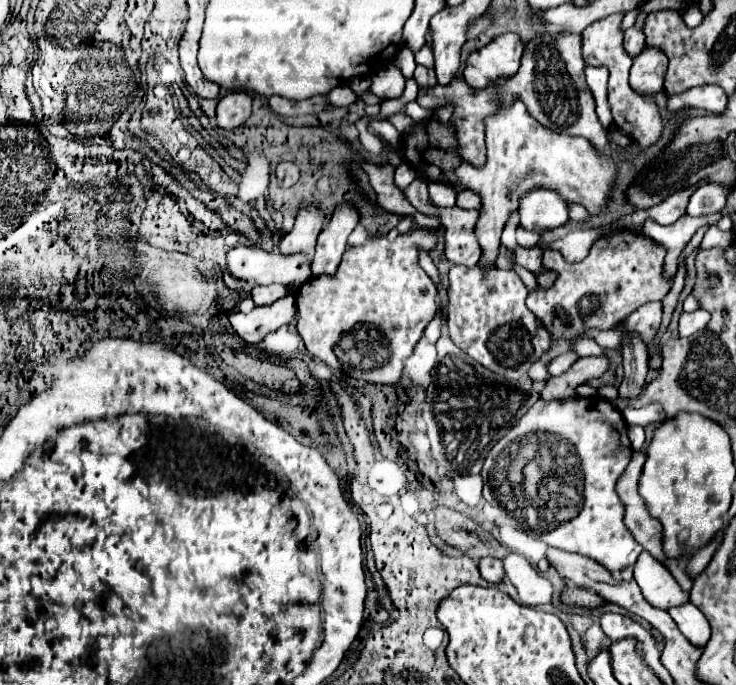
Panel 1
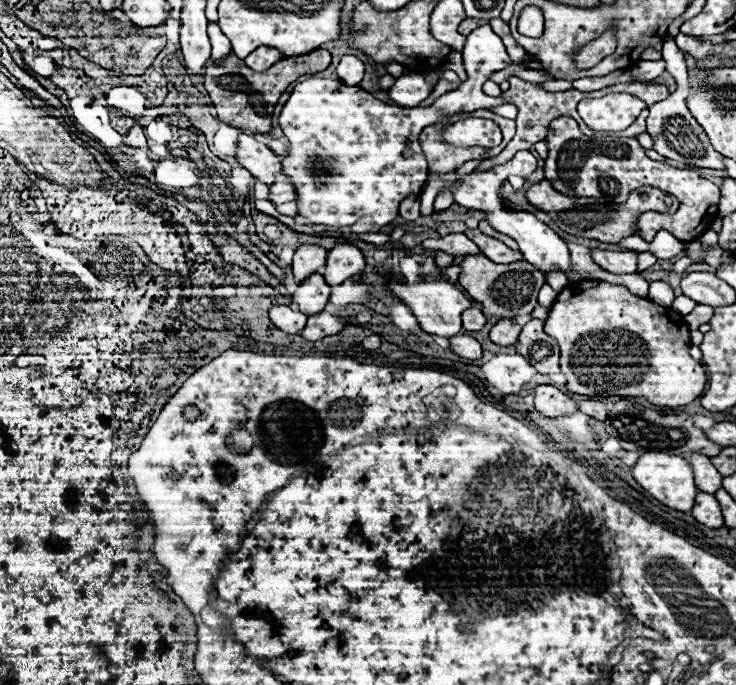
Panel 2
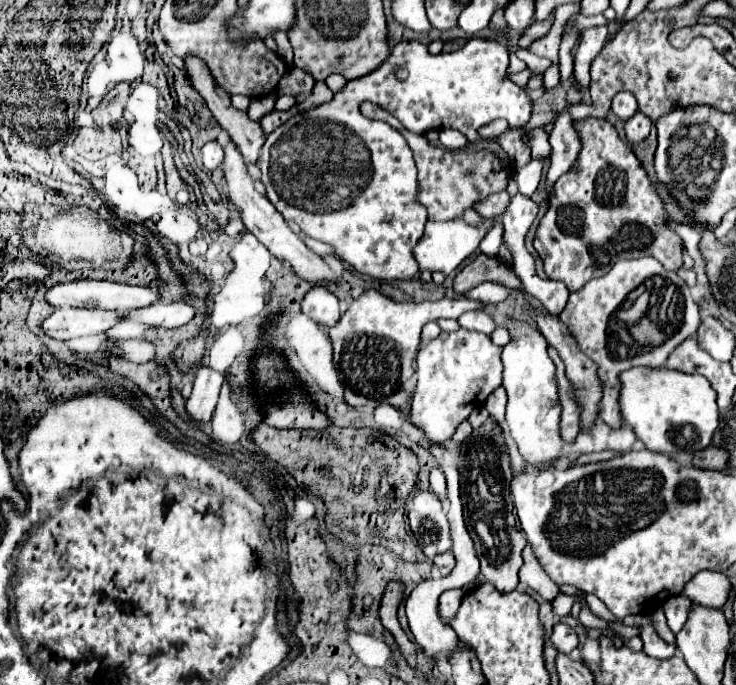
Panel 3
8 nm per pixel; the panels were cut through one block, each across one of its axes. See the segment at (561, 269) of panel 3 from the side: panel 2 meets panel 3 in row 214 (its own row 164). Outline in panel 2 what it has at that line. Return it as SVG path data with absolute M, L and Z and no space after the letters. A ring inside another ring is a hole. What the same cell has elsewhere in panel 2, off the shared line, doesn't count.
M564 116L550 122L546 142L548 158L544 160L544 176L560 194L602 198L604 202L622 204L626 202L630 192L642 186L654 186L658 190L674 194L680 200L678 230L668 232L684 242L696 240L710 228L712 220L716 218L720 188L694 170L682 170L664 162L650 160L636 138L588 138L582 134L576 120Z

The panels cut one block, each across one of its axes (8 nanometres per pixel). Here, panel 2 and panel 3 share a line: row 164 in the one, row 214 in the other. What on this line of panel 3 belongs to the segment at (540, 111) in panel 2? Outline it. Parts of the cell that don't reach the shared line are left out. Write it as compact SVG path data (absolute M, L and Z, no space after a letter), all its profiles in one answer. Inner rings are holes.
M496 192L492 196L488 196L486 200L480 200L476 204L476 212L482 216L482 218L492 218L492 216L498 216L506 210L510 202L510 196L508 192Z

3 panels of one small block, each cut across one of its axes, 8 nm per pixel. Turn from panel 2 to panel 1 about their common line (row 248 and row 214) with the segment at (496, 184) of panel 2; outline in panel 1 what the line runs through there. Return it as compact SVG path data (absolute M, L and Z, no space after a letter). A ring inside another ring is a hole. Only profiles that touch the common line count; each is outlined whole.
M536 190L520 200L520 224L526 230L552 230L566 222L568 202L552 190Z

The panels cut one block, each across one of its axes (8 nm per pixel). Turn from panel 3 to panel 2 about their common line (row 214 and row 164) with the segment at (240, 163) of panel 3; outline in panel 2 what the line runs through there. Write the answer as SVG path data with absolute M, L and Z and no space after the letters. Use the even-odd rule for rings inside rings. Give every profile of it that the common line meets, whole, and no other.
M240 134L236 160L264 184L274 184L276 174L282 172L280 156L276 156L266 144L254 140L250 134Z

